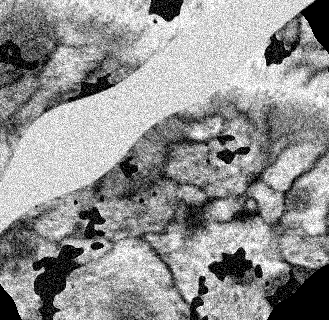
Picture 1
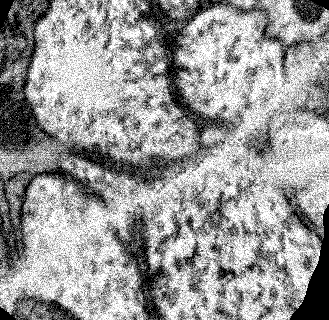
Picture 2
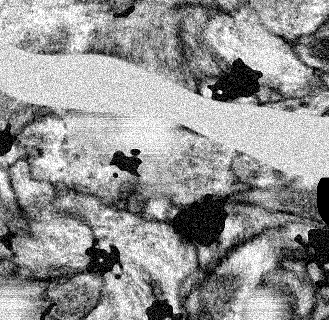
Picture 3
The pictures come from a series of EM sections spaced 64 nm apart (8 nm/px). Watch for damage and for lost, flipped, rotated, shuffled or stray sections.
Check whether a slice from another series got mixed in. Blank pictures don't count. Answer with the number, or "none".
2

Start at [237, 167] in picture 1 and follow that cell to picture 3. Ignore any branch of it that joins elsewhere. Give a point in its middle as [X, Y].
[193, 162]

